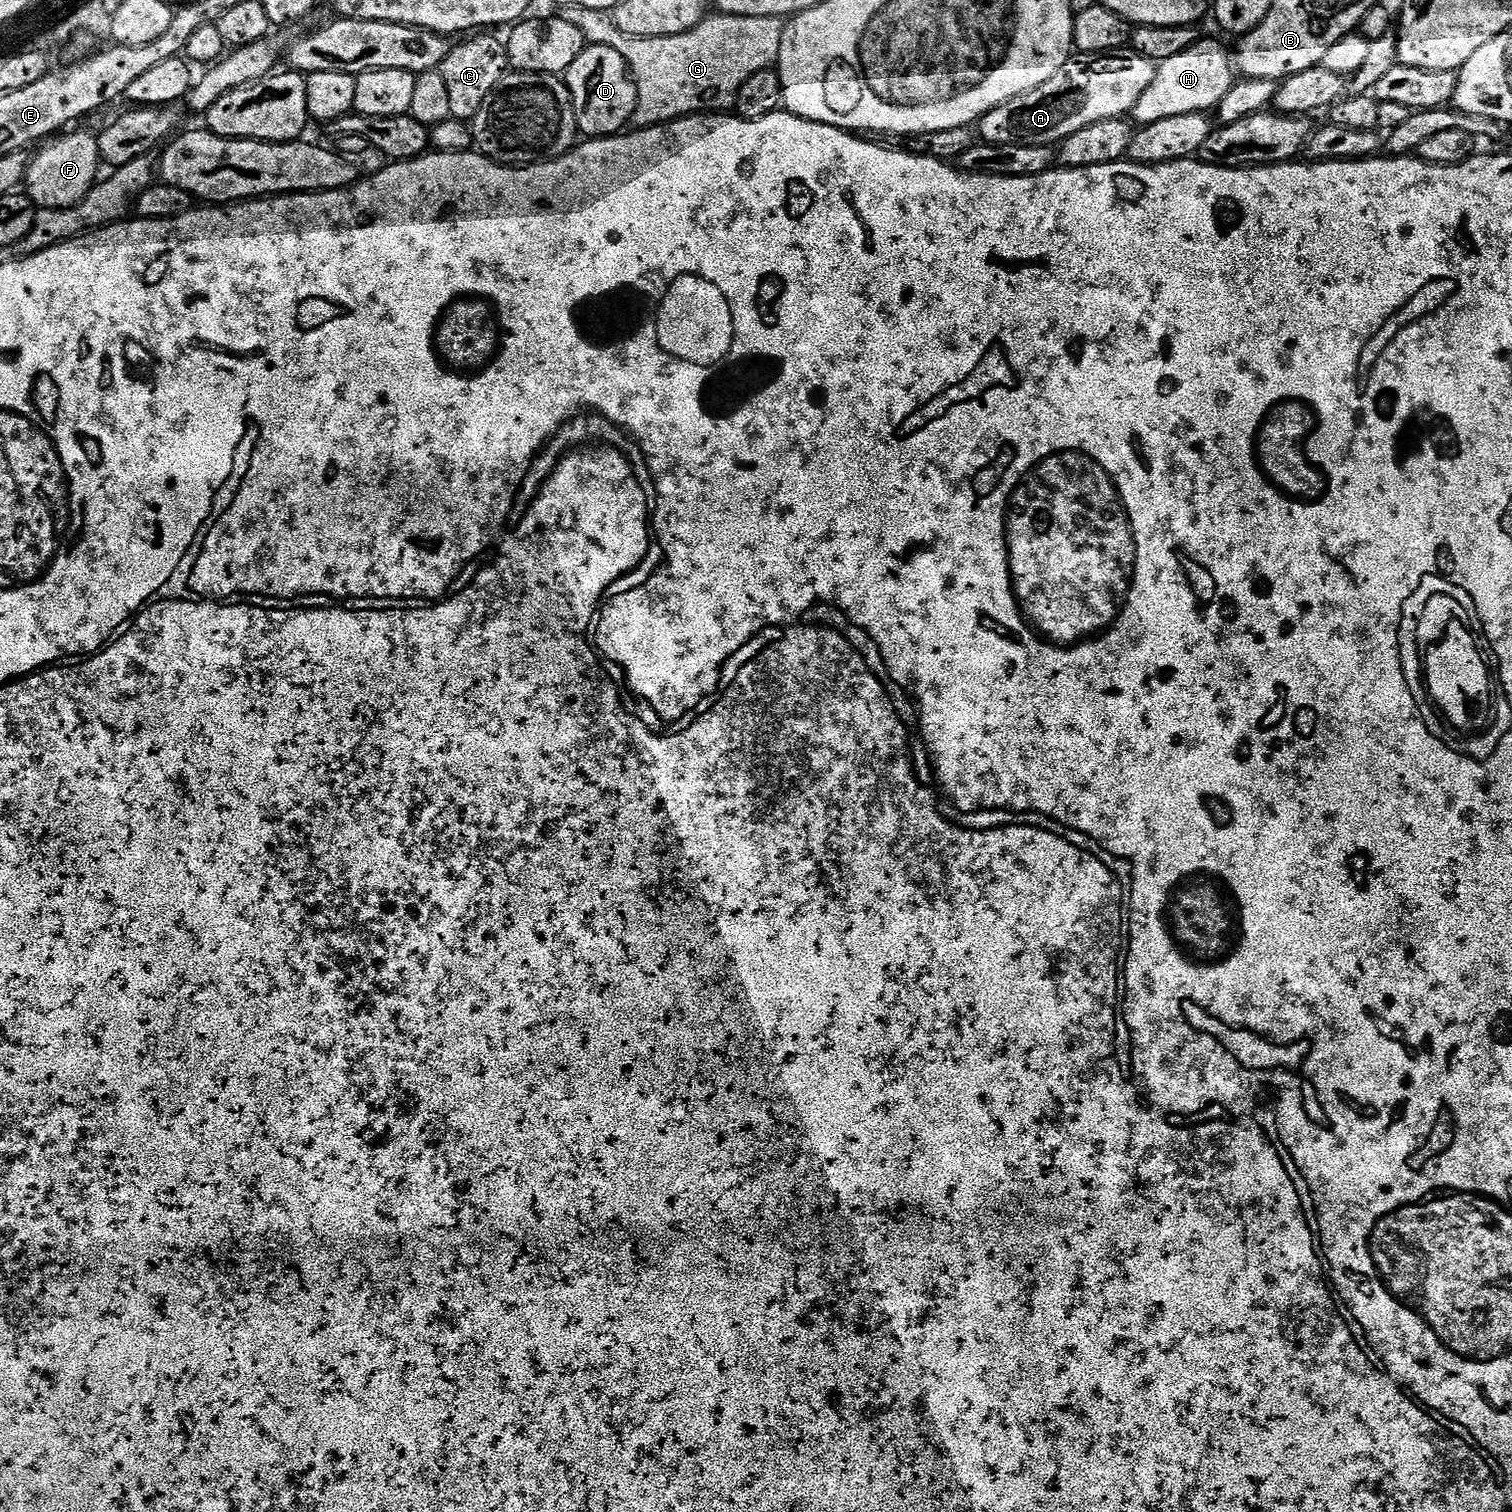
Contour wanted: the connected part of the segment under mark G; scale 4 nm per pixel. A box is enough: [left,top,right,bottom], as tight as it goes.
[568,3,785,129]

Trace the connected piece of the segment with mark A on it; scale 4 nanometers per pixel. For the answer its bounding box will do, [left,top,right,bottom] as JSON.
[978,48,1157,145]

